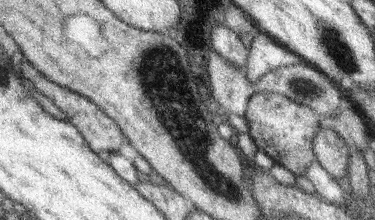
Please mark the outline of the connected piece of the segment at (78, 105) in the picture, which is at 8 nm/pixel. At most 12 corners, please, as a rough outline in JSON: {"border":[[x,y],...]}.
{"border":[[25,59],[21,75],[52,99],[94,152],[129,144],[90,99],[46,79]]}

